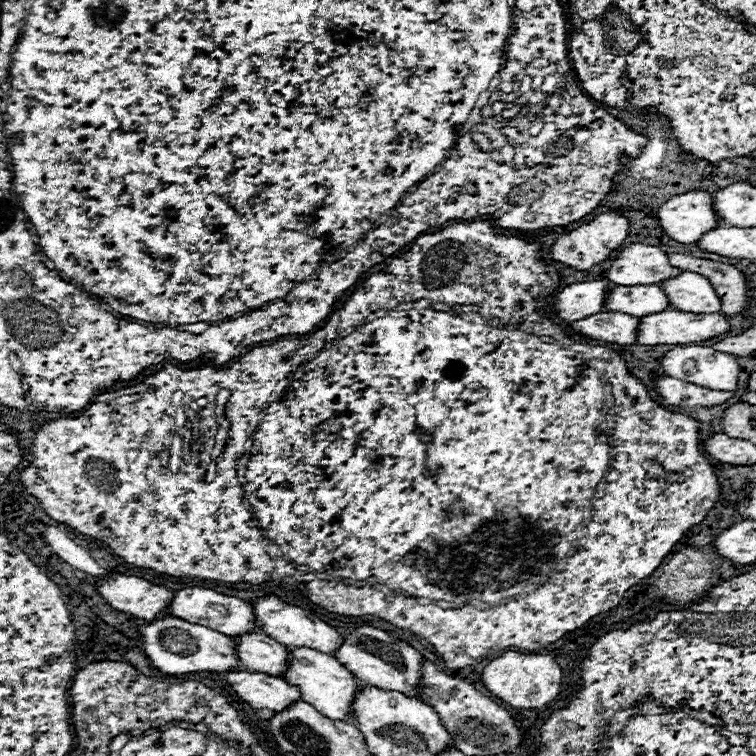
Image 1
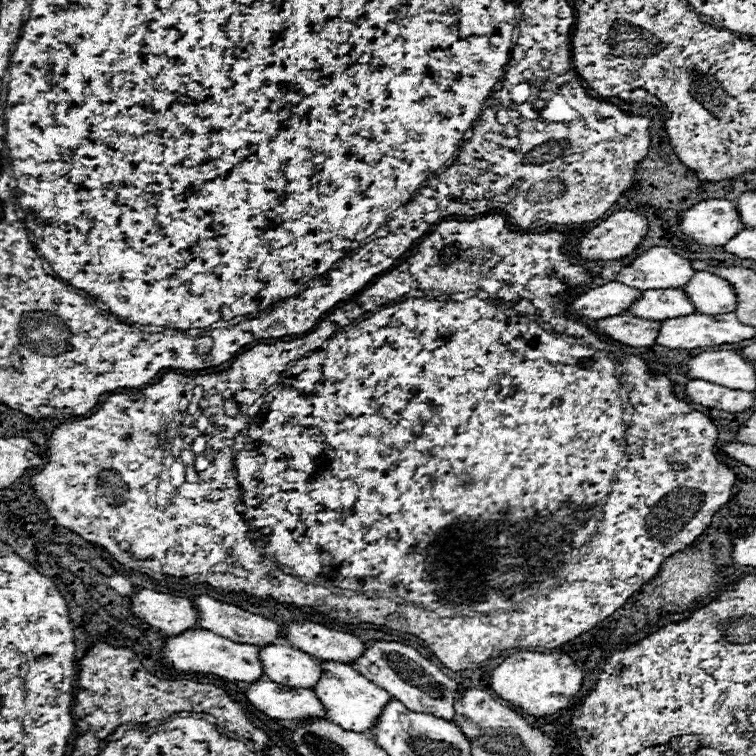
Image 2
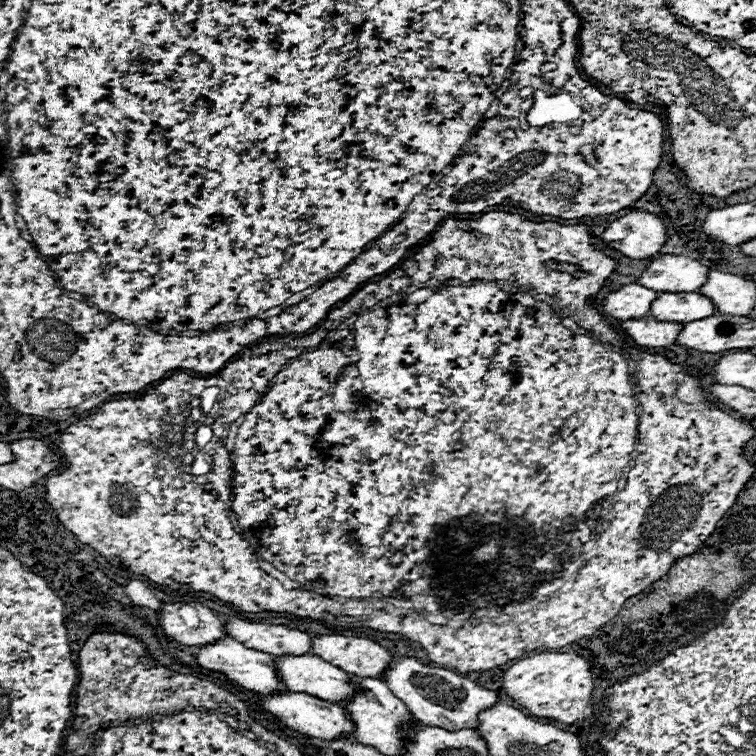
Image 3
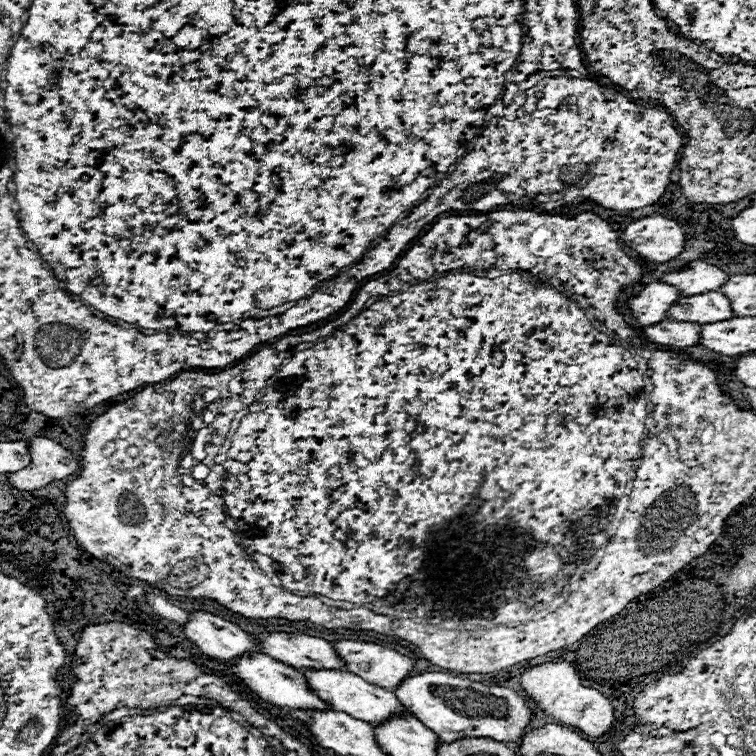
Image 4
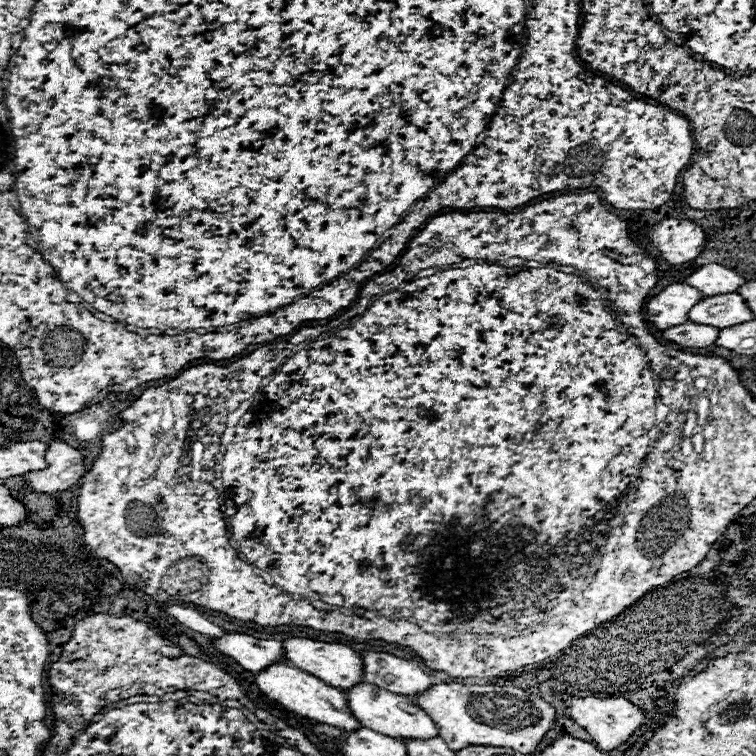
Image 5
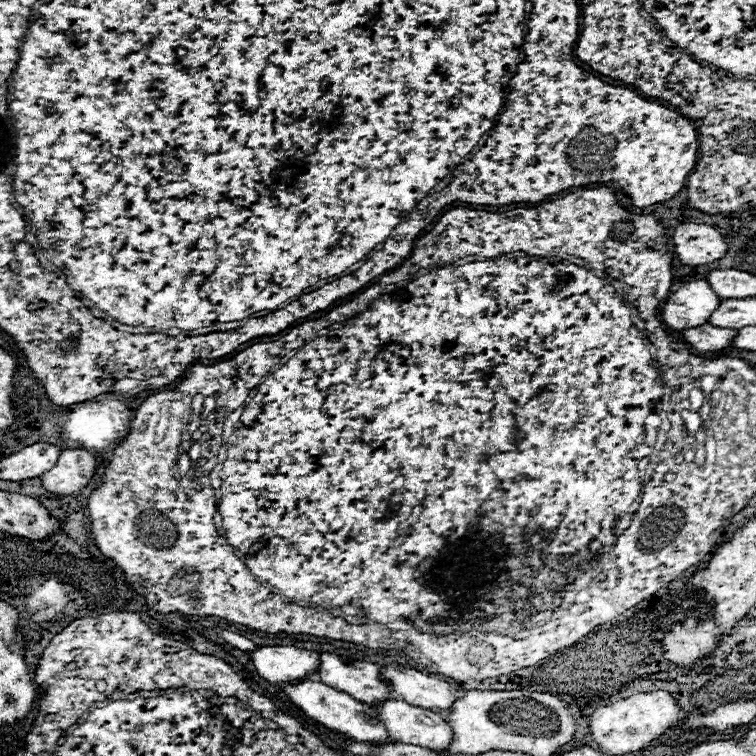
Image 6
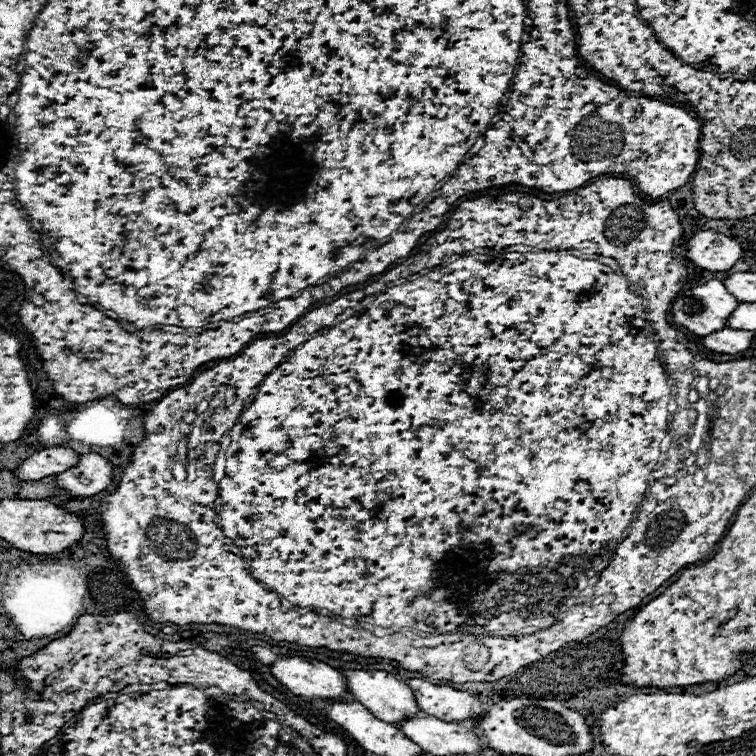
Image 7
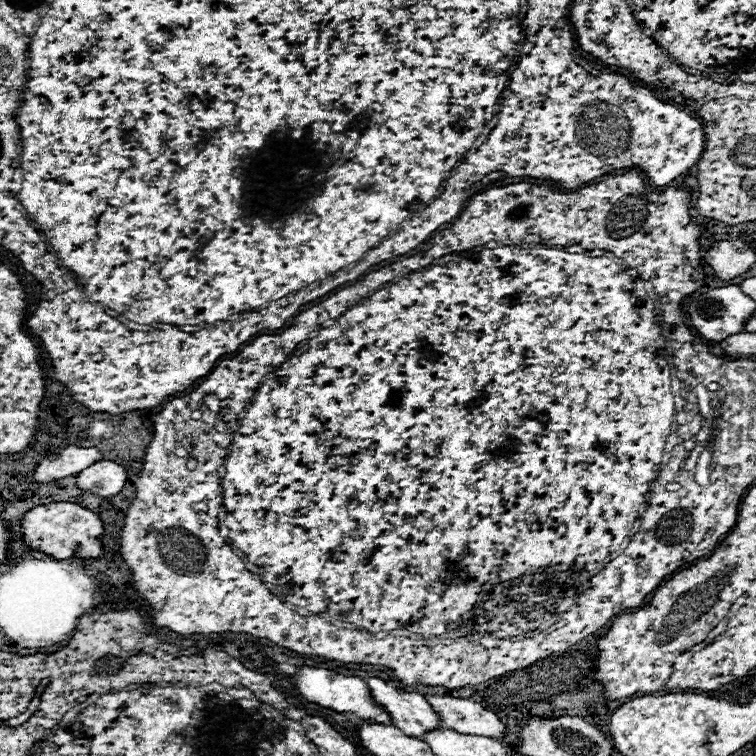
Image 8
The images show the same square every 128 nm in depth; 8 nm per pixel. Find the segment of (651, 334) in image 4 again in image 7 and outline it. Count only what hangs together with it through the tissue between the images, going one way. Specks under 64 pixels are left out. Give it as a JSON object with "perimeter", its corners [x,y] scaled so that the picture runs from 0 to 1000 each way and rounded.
{"perimeter":[[[958,434],[958,437],[942,439],[939,444],[931,444],[931,447],[929,447],[929,455],[931,455],[931,460],[944,463],[944,466],[976,468],[976,466],[992,460],[995,447],[997,447],[997,439]]]}

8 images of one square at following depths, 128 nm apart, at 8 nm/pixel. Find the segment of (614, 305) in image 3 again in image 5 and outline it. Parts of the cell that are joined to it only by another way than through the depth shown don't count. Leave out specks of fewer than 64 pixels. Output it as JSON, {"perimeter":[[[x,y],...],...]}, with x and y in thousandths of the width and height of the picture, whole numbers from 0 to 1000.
{"perimeter":[[[886,376],[857,394],[852,415],[857,426],[862,426],[870,437],[878,437],[892,429],[905,429],[913,407],[929,394],[931,392],[910,376]]]}

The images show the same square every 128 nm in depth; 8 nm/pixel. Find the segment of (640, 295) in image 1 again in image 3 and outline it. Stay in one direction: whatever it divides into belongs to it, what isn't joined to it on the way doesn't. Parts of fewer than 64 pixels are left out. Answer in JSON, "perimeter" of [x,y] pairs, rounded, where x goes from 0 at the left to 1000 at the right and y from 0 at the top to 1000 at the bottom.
{"perimeter":[[[873,386],[870,394],[860,402],[860,418],[868,423],[907,426],[944,415],[944,402],[921,386]]]}

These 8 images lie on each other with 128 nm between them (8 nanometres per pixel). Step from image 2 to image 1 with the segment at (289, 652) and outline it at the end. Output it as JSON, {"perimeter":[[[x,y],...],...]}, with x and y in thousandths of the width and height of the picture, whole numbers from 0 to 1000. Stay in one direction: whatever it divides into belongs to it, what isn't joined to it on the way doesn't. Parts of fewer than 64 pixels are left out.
{"perimeter":[[[328,836],[320,841],[310,841],[307,847],[312,849],[312,868],[317,870],[320,884],[373,894],[381,868],[378,854],[347,836]]]}

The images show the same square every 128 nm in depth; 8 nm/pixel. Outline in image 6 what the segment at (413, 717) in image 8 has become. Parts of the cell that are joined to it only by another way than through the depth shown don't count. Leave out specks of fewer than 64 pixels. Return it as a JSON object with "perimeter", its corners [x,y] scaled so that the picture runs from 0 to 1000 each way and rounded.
{"perimeter":[[[421,862],[423,884],[421,897],[450,915],[463,915],[471,926],[481,926],[484,931],[505,929],[516,923],[513,907],[505,902],[500,881],[492,876],[474,873],[452,873],[439,862]]]}

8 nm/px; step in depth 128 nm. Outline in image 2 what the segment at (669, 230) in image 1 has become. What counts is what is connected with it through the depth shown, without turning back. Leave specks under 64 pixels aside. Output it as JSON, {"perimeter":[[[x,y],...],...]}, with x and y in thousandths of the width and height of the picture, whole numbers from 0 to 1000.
{"perimeter":[[[939,262],[902,278],[897,302],[923,323],[955,325],[984,299],[974,280],[974,270],[958,262]]]}

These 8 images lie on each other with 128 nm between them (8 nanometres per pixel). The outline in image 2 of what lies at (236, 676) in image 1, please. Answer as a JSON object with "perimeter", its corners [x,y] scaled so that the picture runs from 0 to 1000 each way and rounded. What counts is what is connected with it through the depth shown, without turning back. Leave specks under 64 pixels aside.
{"perimeter":[[[341,897],[323,913],[325,923],[352,947],[394,955],[399,950],[431,950],[418,918],[405,910],[381,910],[354,897]]]}

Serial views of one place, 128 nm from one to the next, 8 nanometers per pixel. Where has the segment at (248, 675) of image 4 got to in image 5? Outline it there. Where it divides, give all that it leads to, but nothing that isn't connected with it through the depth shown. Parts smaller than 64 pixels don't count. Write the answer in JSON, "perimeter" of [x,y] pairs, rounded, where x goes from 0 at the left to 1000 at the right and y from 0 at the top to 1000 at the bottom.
{"perimeter":[[[381,876],[357,878],[349,886],[339,889],[336,897],[339,897],[339,907],[344,910],[344,915],[352,923],[373,931],[384,942],[392,942],[397,947],[413,950],[418,955],[431,955],[431,958],[452,963],[452,966],[463,966],[463,963],[474,966],[476,963],[474,952],[466,947],[466,942],[463,942],[463,937],[458,931],[455,915],[450,915],[447,910],[439,910],[439,907],[429,905],[423,897],[418,897],[418,894],[413,894],[413,892],[397,886],[397,884],[384,881]]]}

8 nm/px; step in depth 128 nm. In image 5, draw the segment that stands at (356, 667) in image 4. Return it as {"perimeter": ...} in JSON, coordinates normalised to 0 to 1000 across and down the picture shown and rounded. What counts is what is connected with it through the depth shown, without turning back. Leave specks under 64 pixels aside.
{"perimeter":[[[481,860],[476,865],[481,878],[481,902],[487,905],[500,905],[500,910],[534,921],[550,921],[574,905],[571,894],[534,870],[492,860]]]}

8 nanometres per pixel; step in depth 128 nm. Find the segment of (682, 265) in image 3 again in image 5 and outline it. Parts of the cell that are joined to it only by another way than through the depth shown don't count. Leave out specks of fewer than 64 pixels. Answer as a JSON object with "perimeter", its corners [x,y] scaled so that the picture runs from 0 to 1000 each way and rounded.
{"perimeter":[[[934,349],[921,354],[913,365],[907,365],[905,376],[923,381],[931,392],[947,392],[955,386],[974,386],[979,376],[987,370],[976,365],[971,357],[958,354],[952,349]]]}

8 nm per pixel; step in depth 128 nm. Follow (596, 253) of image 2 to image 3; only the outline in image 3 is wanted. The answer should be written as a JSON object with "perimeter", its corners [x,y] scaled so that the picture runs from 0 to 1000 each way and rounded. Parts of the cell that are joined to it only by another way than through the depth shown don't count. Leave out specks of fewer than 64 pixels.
{"perimeter":[[[831,280],[796,307],[796,323],[831,341],[868,339],[881,320],[881,302],[873,288],[857,280]]]}

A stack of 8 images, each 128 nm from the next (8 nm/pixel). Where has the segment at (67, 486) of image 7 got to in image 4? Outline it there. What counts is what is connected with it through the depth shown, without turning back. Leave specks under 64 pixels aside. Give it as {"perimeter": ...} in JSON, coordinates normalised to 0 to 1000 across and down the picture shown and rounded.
{"perimeter":[[[42,579],[37,585],[42,611],[32,622],[8,627],[13,643],[24,648],[50,648],[71,635],[85,635],[103,622],[106,614],[101,603],[77,585],[66,579]]]}

